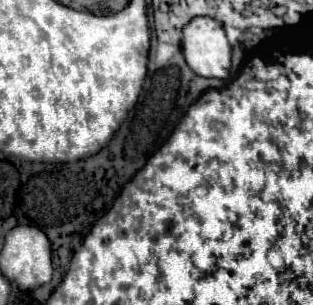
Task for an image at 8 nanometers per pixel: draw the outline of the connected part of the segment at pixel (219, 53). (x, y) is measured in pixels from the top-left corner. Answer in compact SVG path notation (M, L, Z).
M197 16L183 28L183 54L189 68L205 78L227 78L231 66L231 46L223 26L209 18Z

